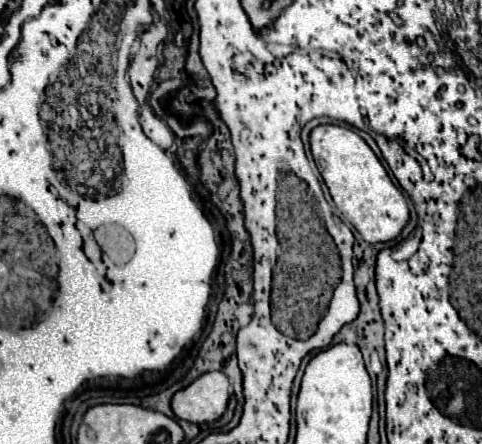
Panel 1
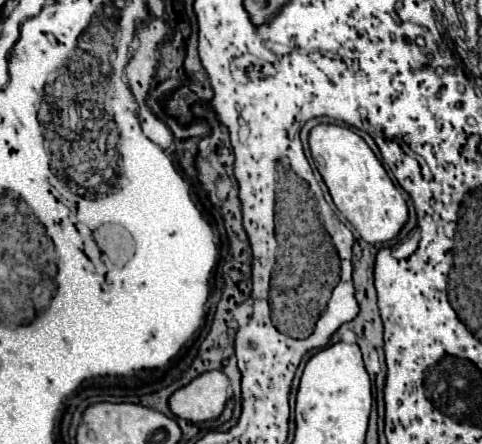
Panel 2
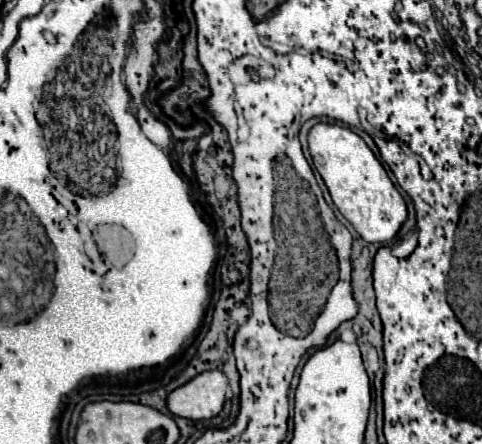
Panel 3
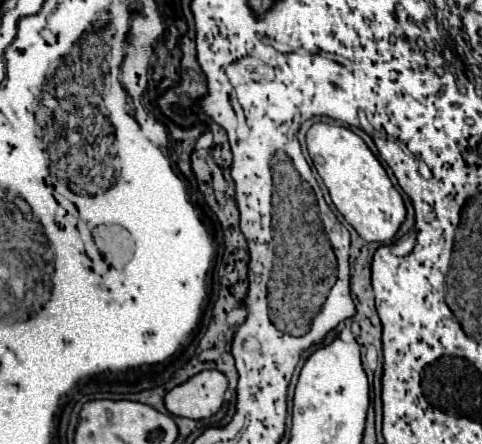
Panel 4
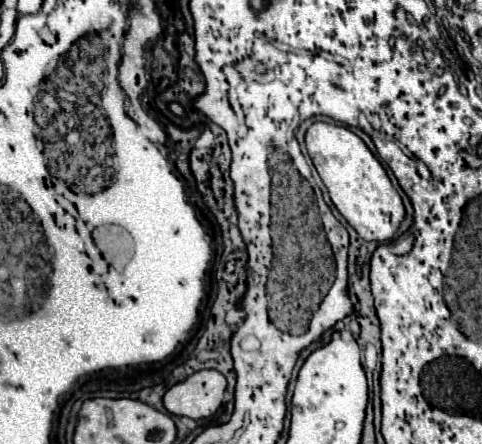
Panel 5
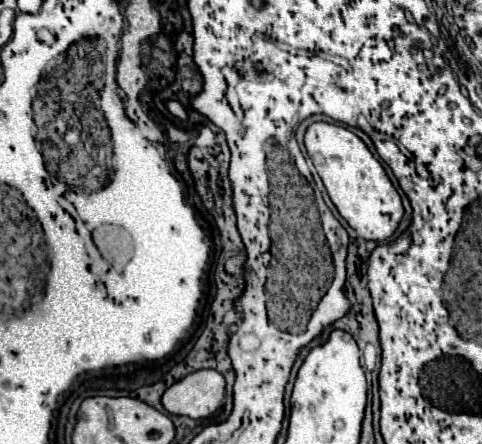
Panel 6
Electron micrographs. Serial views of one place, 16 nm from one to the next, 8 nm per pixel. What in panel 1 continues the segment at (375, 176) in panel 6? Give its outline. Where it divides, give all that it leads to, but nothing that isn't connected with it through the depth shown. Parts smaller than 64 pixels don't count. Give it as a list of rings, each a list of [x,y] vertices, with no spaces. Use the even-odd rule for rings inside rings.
[[[320,124],[310,132],[310,152],[336,208],[366,242],[388,242],[402,232],[410,218],[408,204],[372,148],[354,130],[338,124]]]

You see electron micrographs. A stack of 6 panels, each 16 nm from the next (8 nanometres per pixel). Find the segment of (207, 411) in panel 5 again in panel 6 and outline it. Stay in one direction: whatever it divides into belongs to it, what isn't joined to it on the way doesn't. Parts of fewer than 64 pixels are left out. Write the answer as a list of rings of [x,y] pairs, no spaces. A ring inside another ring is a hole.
[[[196,370],[174,382],[162,394],[162,406],[170,414],[188,416],[192,420],[206,418],[216,412],[224,398],[224,376],[216,370]]]

